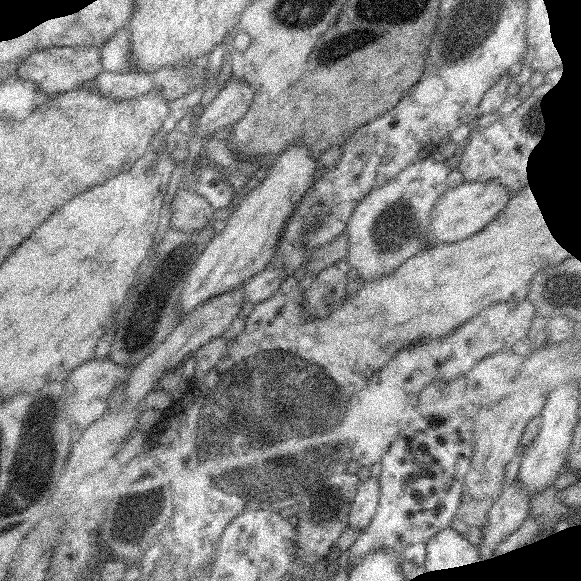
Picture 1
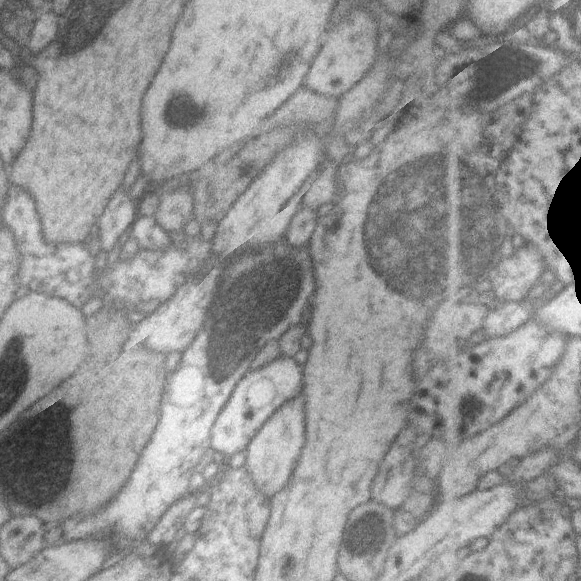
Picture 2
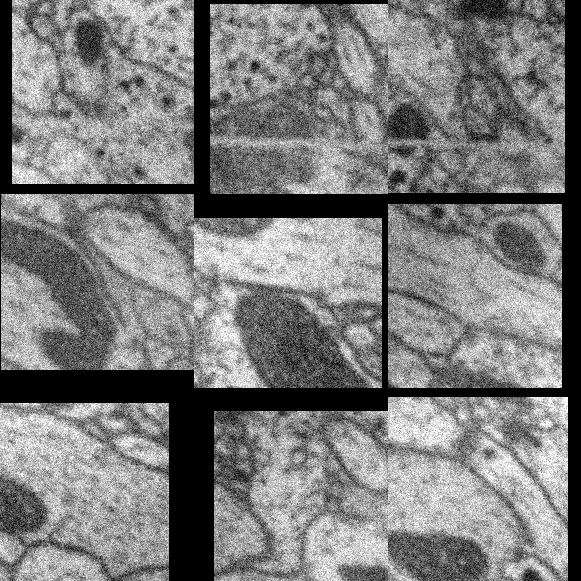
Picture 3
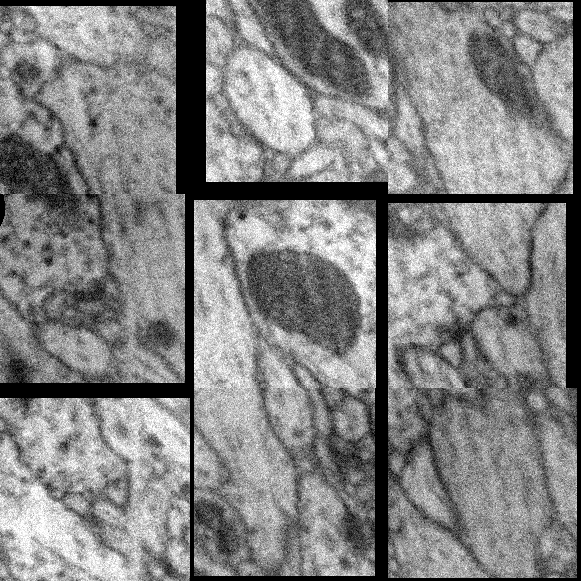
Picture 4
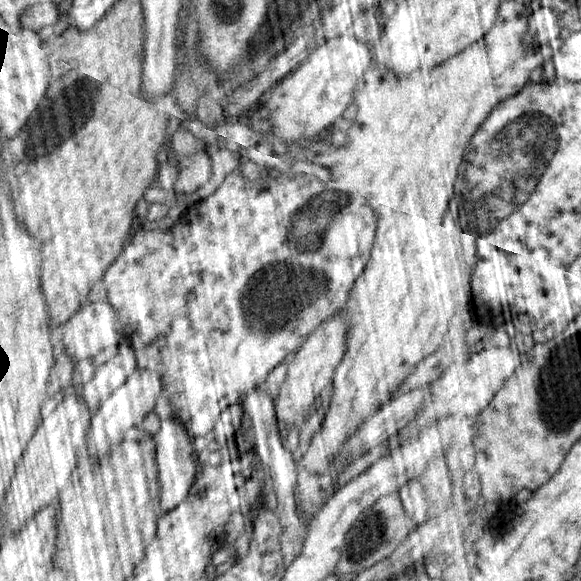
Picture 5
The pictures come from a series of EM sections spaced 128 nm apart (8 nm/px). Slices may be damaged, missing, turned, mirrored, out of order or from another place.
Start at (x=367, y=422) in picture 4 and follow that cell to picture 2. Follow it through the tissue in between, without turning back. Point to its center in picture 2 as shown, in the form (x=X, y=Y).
(x=262, y=392)

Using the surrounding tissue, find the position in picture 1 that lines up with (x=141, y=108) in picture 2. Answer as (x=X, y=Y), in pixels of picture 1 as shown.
(x=70, y=205)

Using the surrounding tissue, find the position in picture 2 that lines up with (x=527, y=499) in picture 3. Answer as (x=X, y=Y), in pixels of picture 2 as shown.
(x=110, y=539)

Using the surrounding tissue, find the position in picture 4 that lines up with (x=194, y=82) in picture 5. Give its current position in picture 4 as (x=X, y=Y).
(x=381, y=78)

